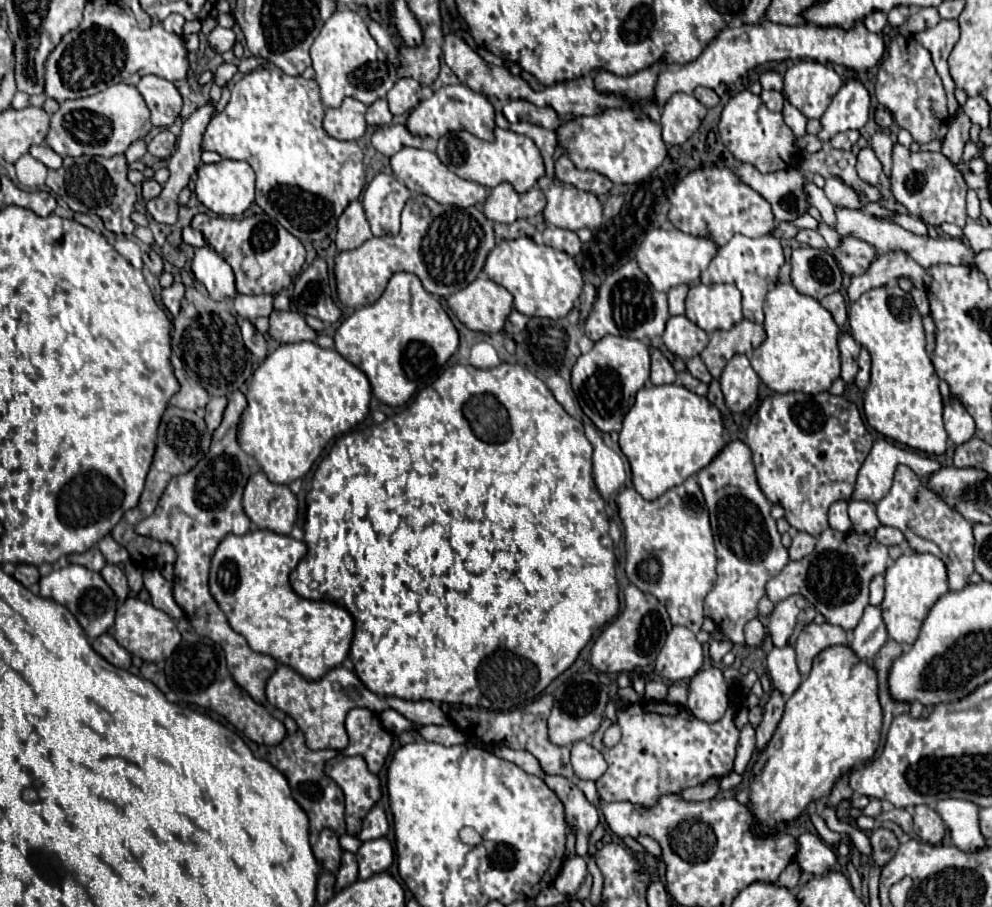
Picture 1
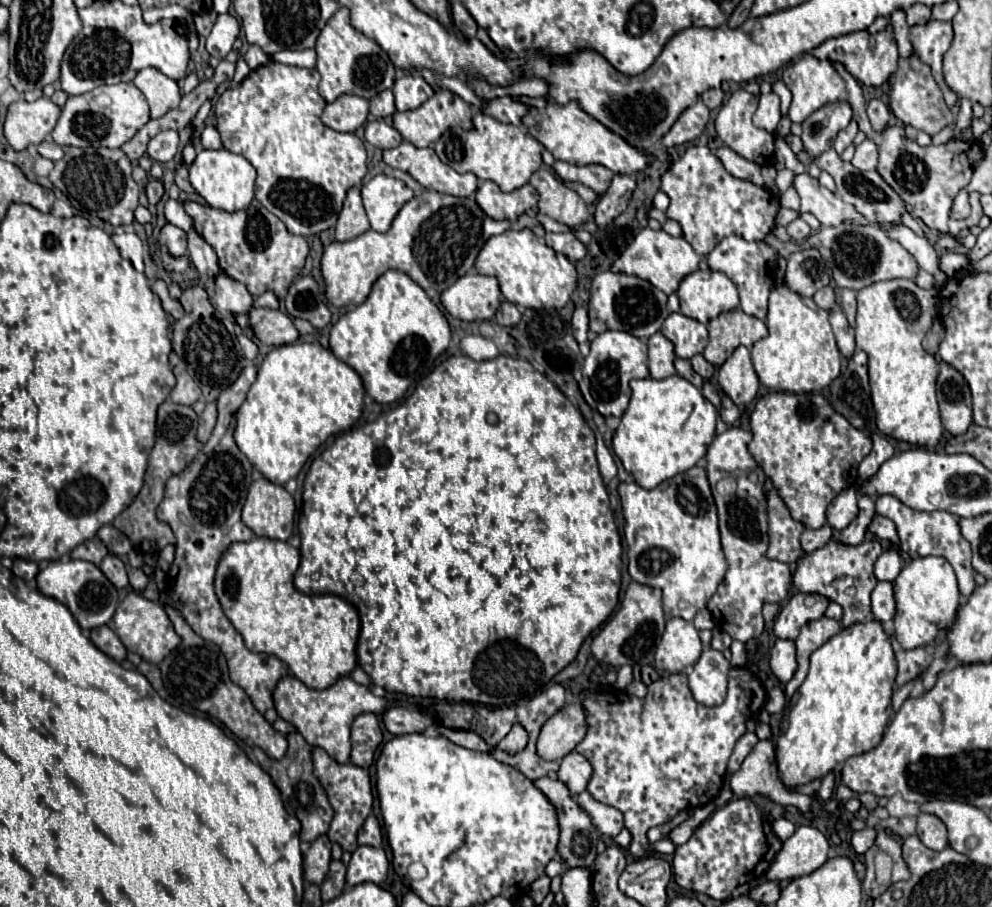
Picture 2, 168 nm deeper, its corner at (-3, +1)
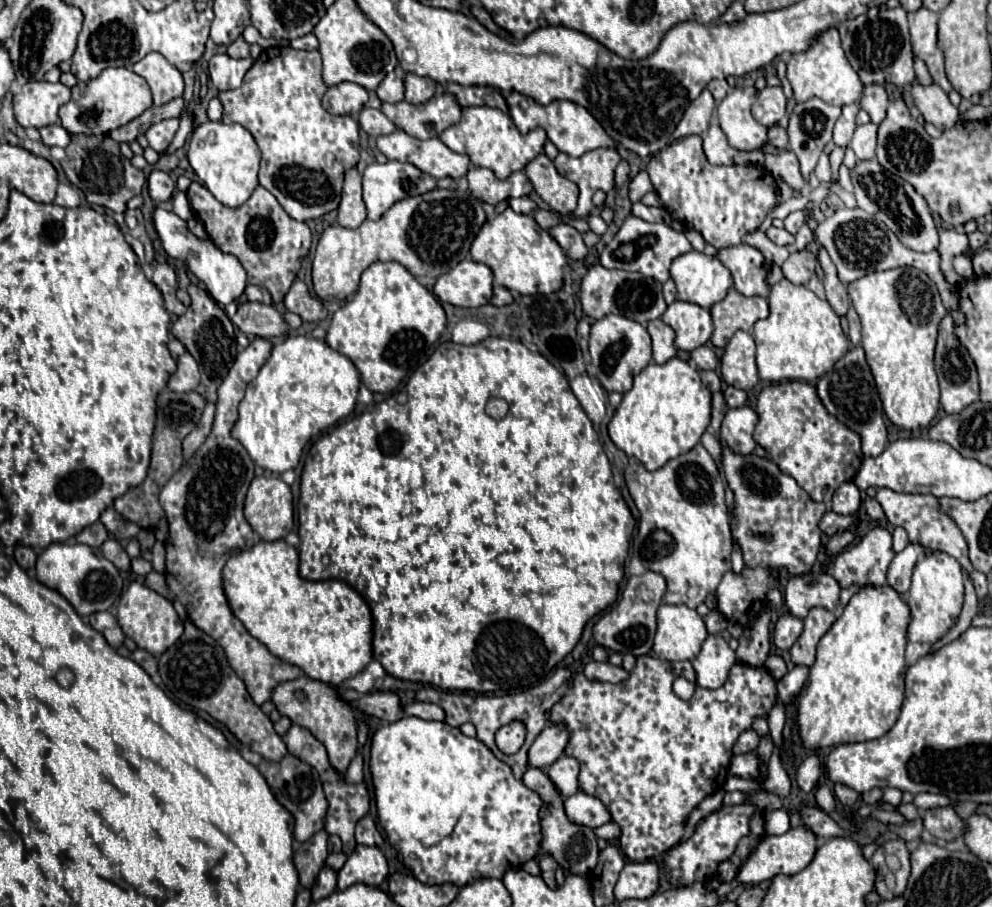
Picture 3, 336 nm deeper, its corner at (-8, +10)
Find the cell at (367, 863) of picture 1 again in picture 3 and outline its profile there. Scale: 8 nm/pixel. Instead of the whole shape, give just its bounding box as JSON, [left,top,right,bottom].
[337,844,387,890]

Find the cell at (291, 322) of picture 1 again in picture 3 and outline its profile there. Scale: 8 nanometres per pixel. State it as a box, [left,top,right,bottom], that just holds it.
[231,302,289,338]

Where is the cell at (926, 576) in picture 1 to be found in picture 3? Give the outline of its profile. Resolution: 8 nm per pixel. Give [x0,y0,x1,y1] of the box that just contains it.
[905,552,963,644]

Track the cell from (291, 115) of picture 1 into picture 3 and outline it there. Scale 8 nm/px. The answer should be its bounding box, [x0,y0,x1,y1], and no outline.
[219,46,359,222]

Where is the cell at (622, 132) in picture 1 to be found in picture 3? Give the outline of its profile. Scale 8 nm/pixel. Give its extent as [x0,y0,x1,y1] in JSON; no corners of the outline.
[505,92,617,156]

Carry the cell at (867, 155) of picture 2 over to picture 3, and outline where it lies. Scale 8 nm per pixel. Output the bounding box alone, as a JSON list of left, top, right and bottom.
[851,122,877,160]

